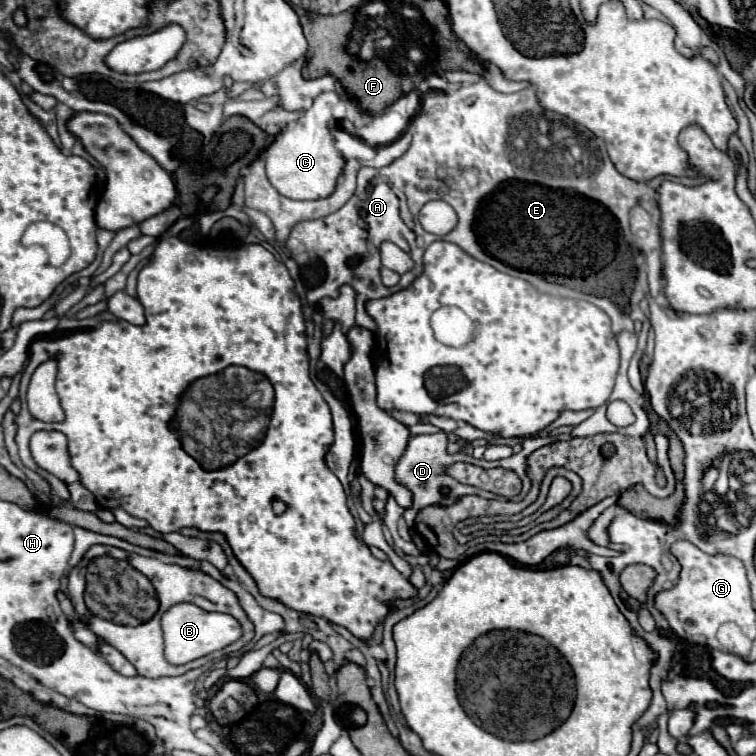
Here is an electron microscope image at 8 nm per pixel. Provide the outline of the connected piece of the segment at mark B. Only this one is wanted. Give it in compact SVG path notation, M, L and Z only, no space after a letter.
M177 604L163 614L165 658L169 664L187 664L211 652L217 652L243 636L241 624L223 612L207 612L195 604Z

